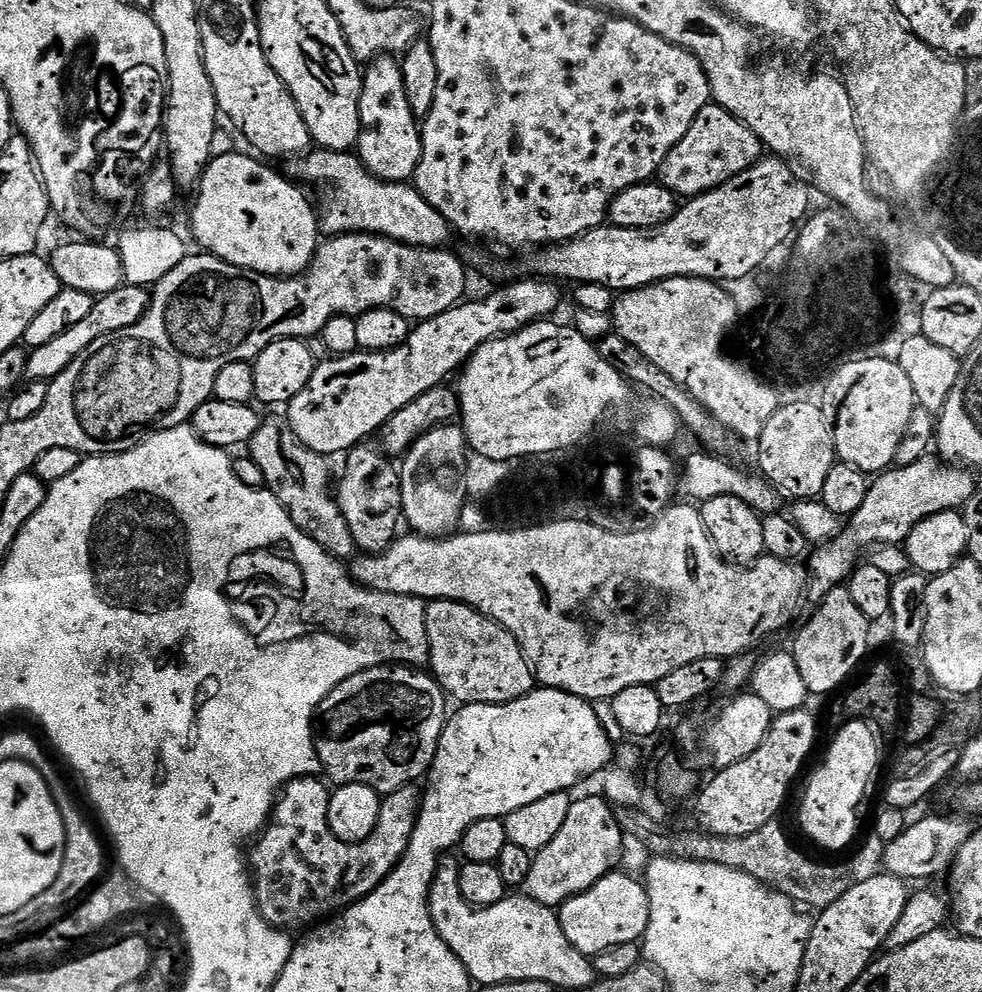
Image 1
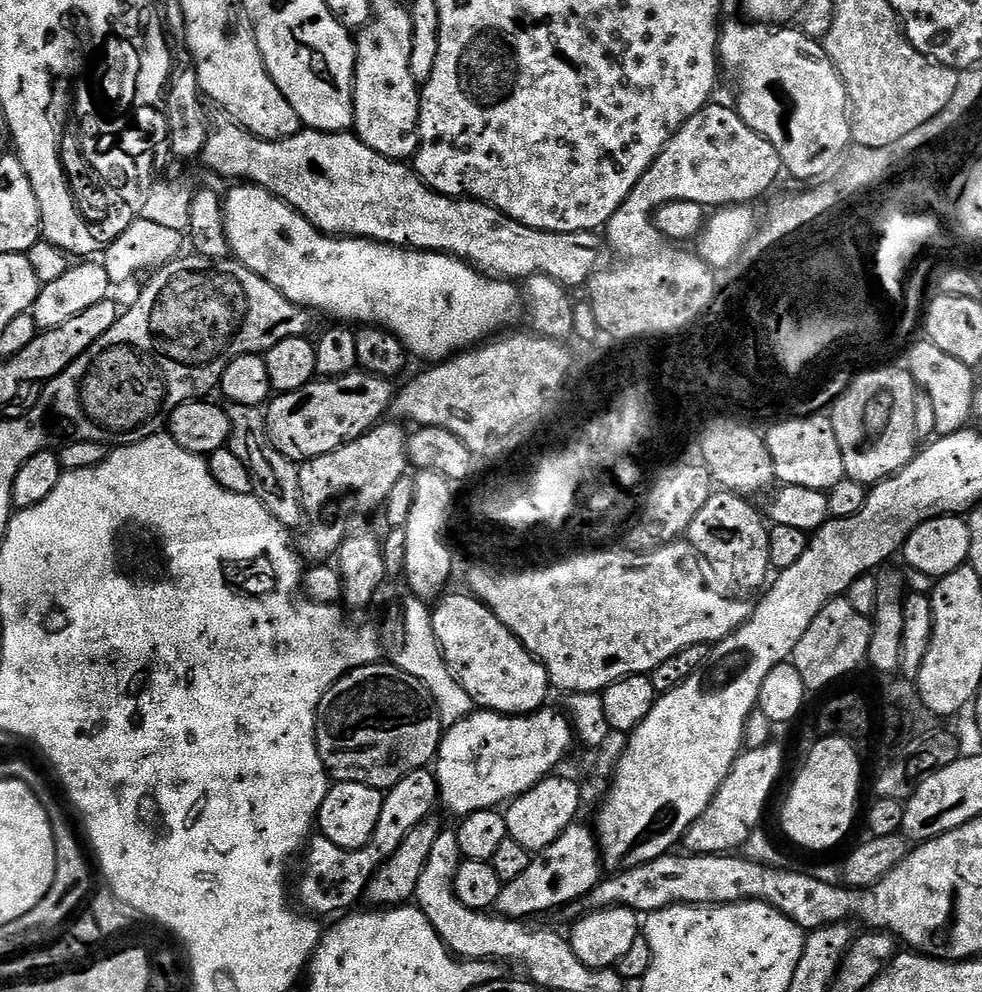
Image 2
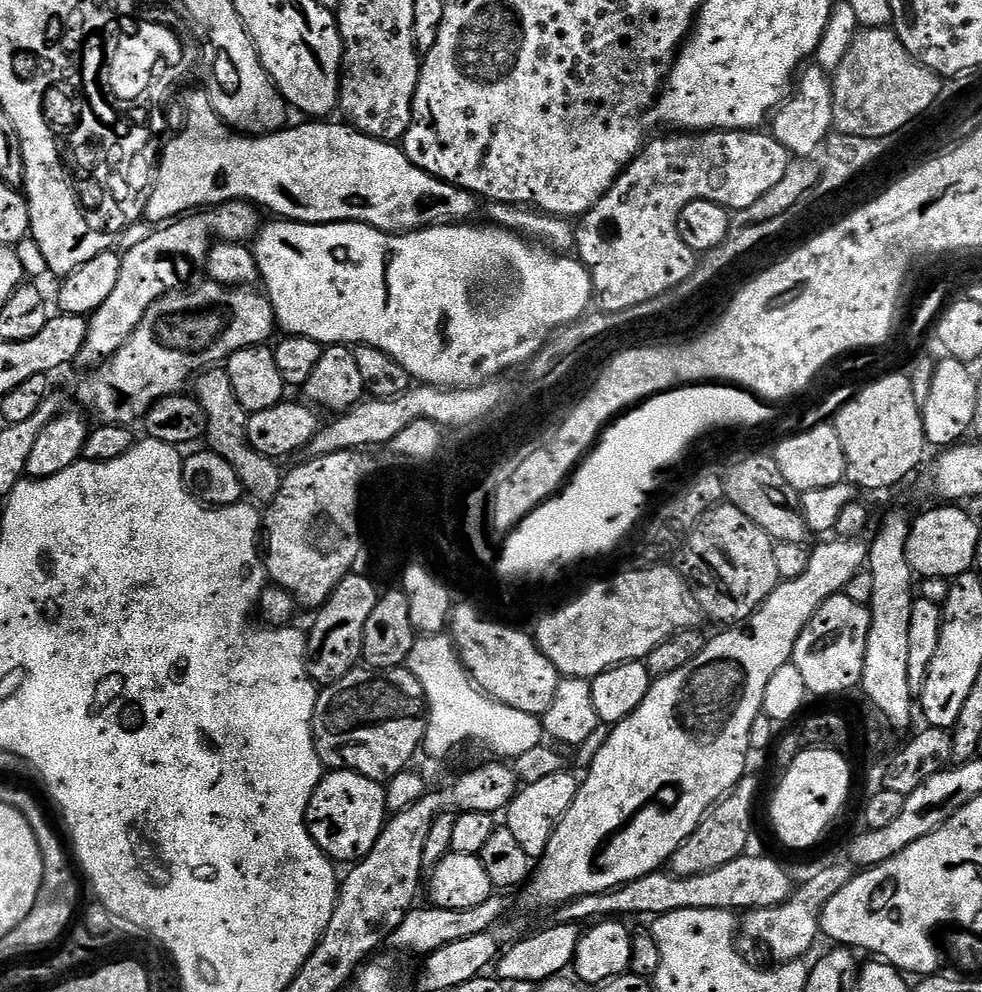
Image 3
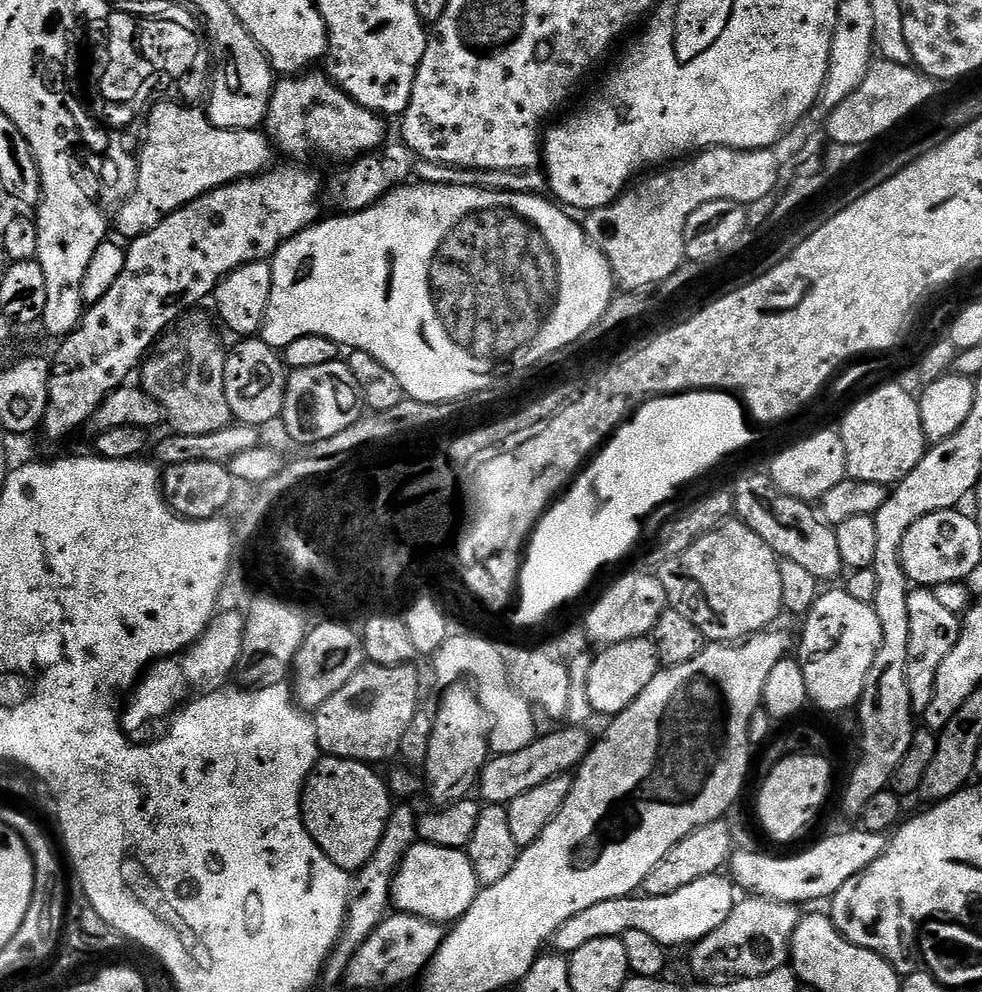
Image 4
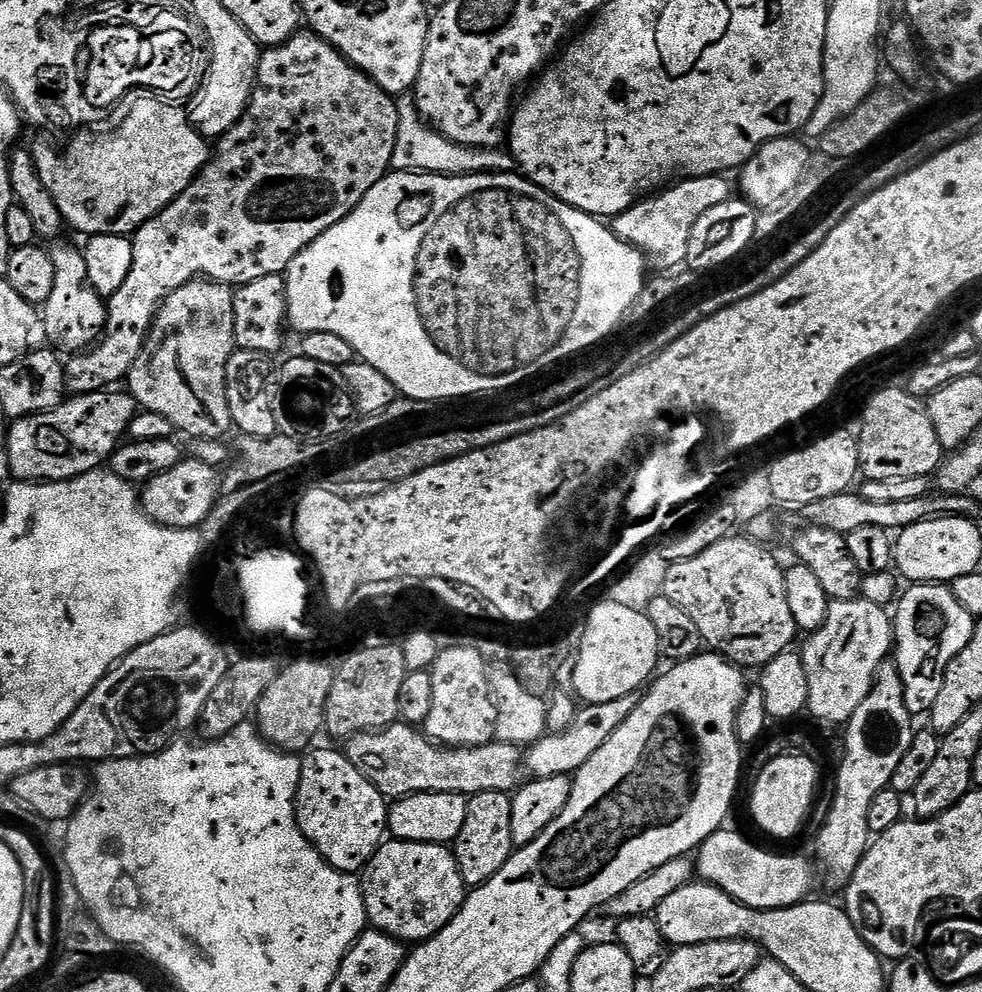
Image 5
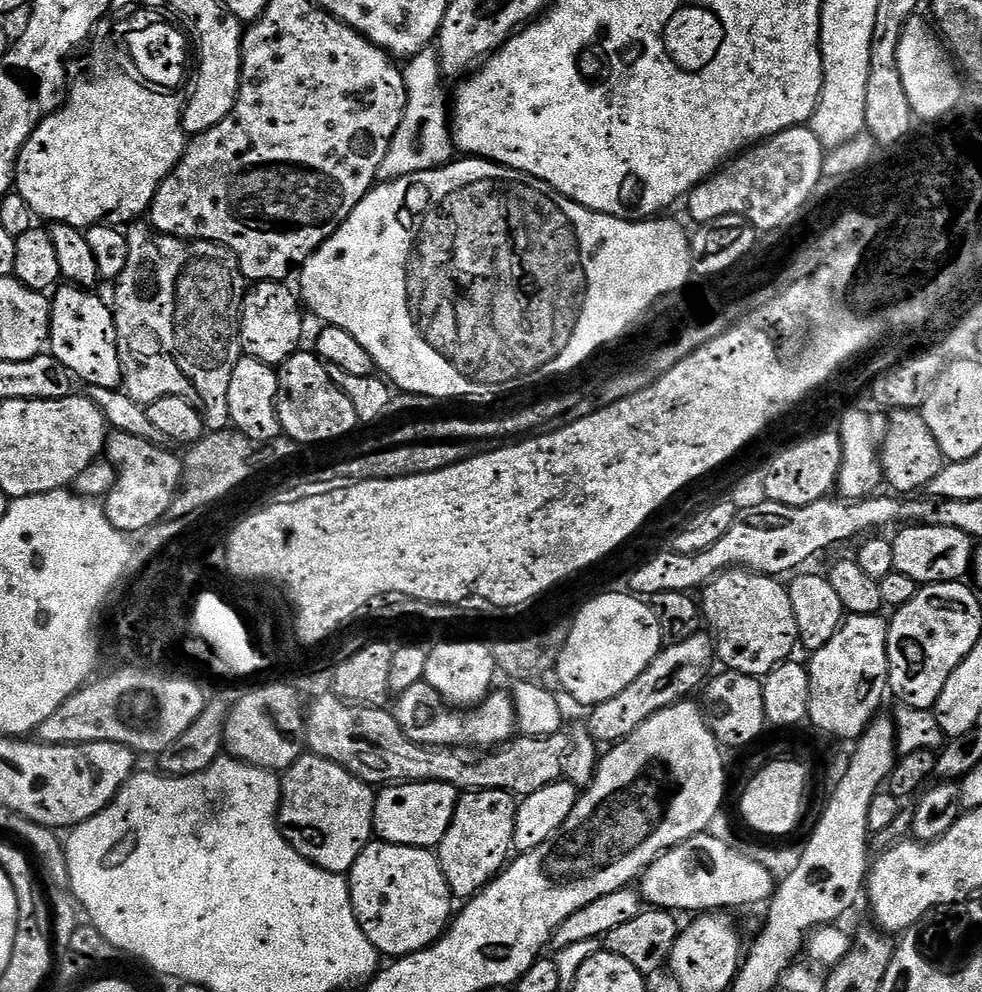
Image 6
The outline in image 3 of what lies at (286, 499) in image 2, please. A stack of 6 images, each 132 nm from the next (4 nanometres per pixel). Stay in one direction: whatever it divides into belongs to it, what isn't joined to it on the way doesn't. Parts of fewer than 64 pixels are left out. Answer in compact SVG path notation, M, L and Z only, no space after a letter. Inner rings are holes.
M220 366L210 368L207 372L201 372L195 377L196 392L194 399L199 402L208 420L206 429L207 447L216 452L230 466L234 466L234 474L238 474L240 481L244 483L245 493L253 501L264 500L270 502L278 494L282 479L282 468L271 456L263 456L254 446L248 443L248 418L250 413L238 402L238 394L234 394L234 386L230 386L230 374Z

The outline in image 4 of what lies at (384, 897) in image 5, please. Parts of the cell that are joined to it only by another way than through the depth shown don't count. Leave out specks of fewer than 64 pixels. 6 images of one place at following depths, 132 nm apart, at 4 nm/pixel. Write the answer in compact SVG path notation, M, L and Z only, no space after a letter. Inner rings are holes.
M420 842L408 851L396 871L392 883L392 908L435 924L451 926L474 906L481 887L467 851Z

